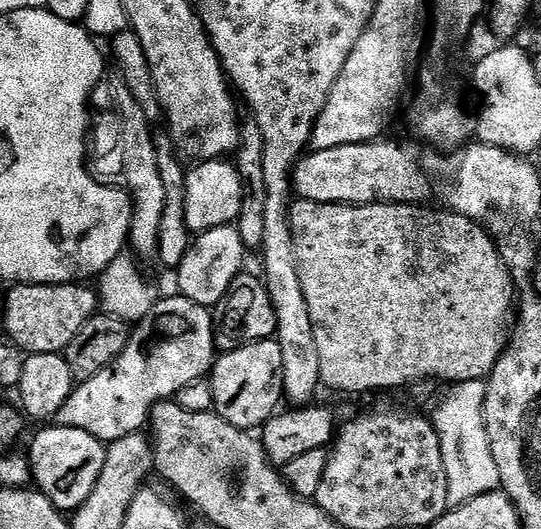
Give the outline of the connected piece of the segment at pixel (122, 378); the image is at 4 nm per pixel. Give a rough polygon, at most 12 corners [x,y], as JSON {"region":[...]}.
{"region":[[160,298],[54,422],[104,445],[215,366],[216,322]]}

